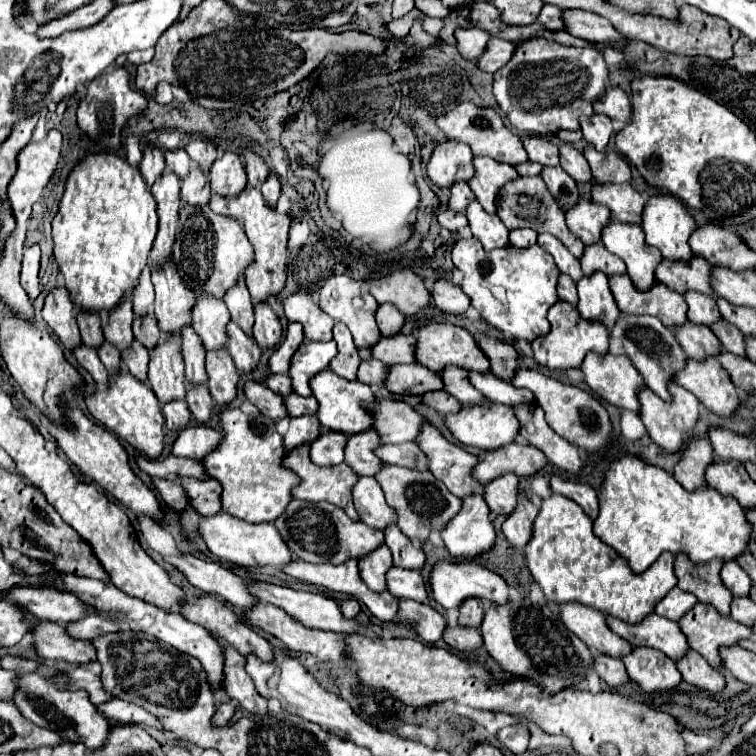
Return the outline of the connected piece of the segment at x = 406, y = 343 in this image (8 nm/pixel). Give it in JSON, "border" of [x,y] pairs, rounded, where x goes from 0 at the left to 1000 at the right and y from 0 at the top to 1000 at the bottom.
{"border":[[[526,440],[524,446],[503,446],[489,462],[492,472],[503,475],[508,483],[524,483],[524,480],[548,480],[548,454],[550,448],[545,443]]]}

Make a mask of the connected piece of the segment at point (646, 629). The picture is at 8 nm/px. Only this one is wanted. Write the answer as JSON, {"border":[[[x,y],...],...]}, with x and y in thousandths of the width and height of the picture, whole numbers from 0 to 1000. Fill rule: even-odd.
{"border":[[[868,811],[857,813],[857,819],[852,819],[852,824],[844,824],[841,829],[836,829],[833,824],[820,824],[820,819],[804,819],[804,813],[802,813],[802,824],[812,837],[817,837],[833,853],[870,858],[892,874],[897,874],[910,861],[910,851],[897,824],[884,821]]]}

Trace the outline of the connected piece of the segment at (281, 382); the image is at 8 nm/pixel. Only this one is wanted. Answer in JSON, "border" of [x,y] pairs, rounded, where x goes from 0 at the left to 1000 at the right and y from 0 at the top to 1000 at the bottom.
{"border":[[[357,493],[349,507],[352,507],[354,515],[360,515],[362,520],[368,520],[368,522],[373,522],[373,525],[378,525],[381,520],[386,520],[384,499],[381,499],[381,496],[362,496],[362,493]]]}

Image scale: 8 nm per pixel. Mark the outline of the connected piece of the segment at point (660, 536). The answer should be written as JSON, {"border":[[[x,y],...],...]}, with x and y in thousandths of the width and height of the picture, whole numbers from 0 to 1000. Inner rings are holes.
{"border":[[[825,602],[802,620],[791,652],[794,676],[786,687],[786,705],[820,731],[839,758],[854,755],[876,729],[905,729],[918,745],[944,737],[968,742],[989,724],[995,697],[987,689],[984,673],[963,655],[950,652],[937,642],[926,644],[926,649],[905,649],[878,620],[857,615],[847,604]]]}

